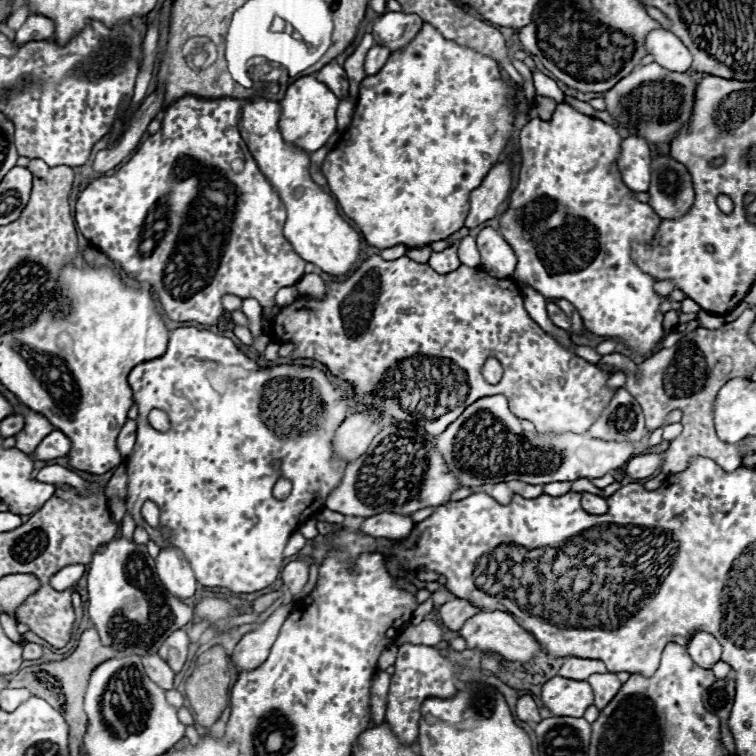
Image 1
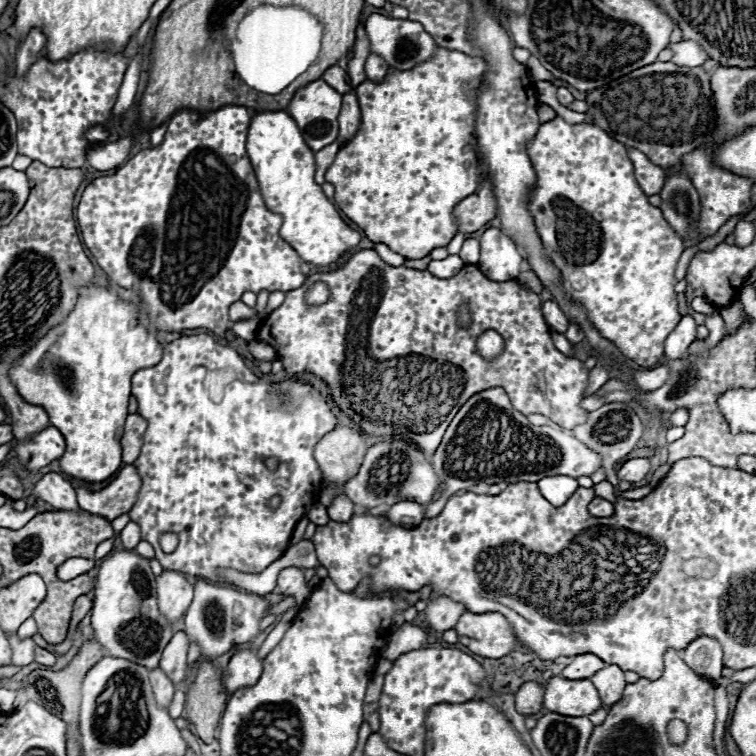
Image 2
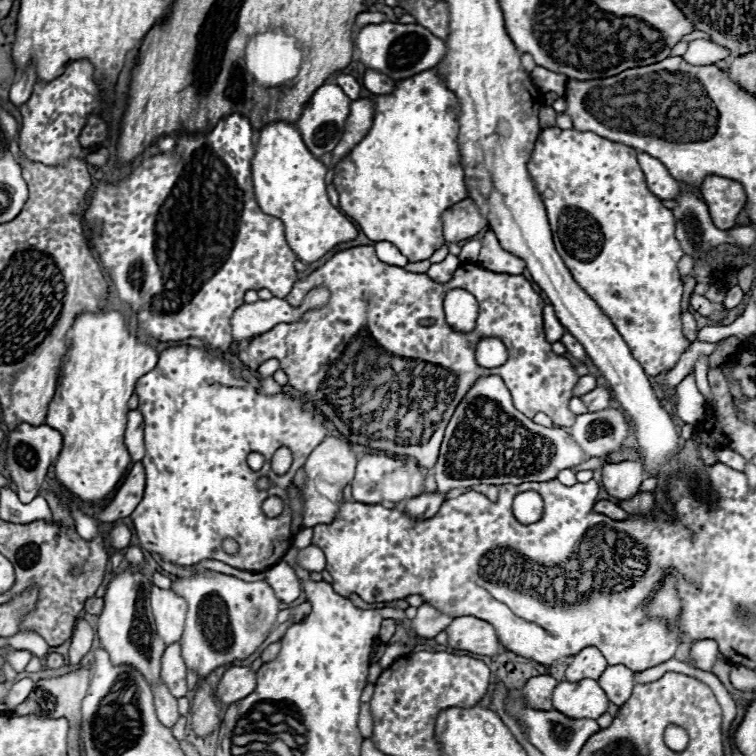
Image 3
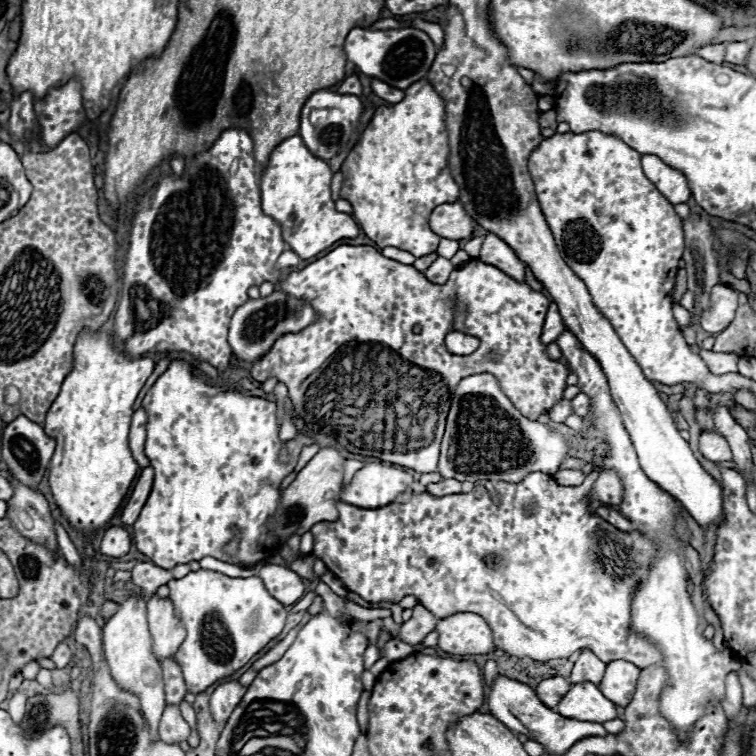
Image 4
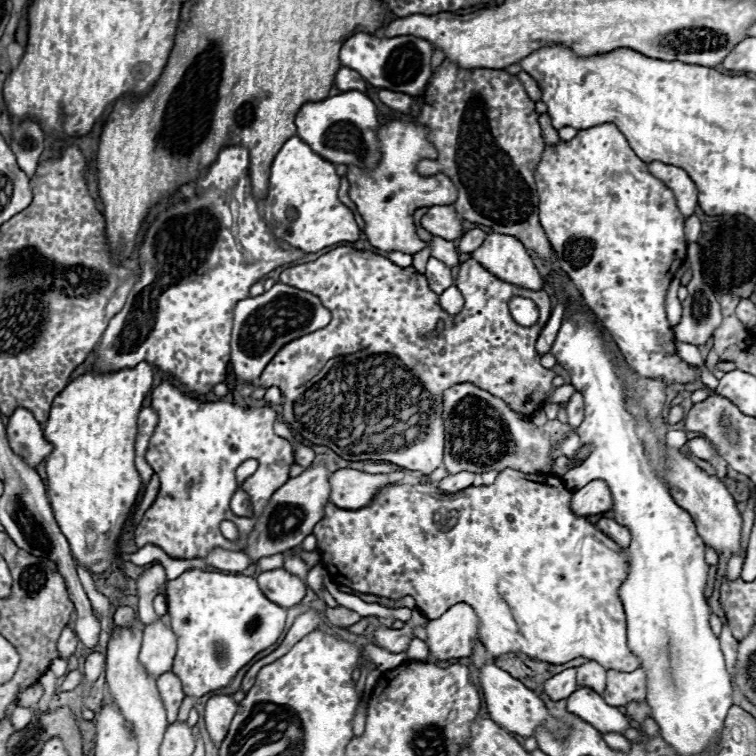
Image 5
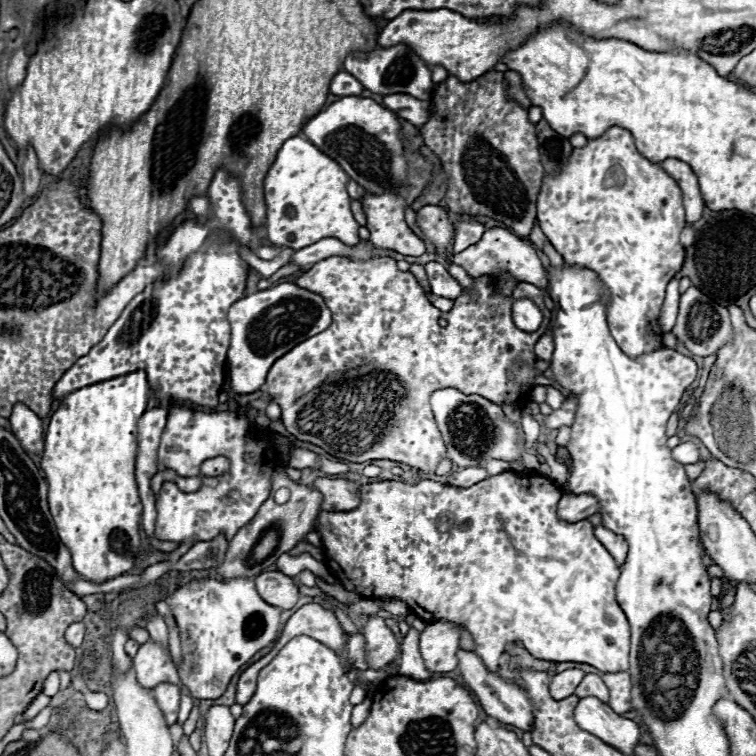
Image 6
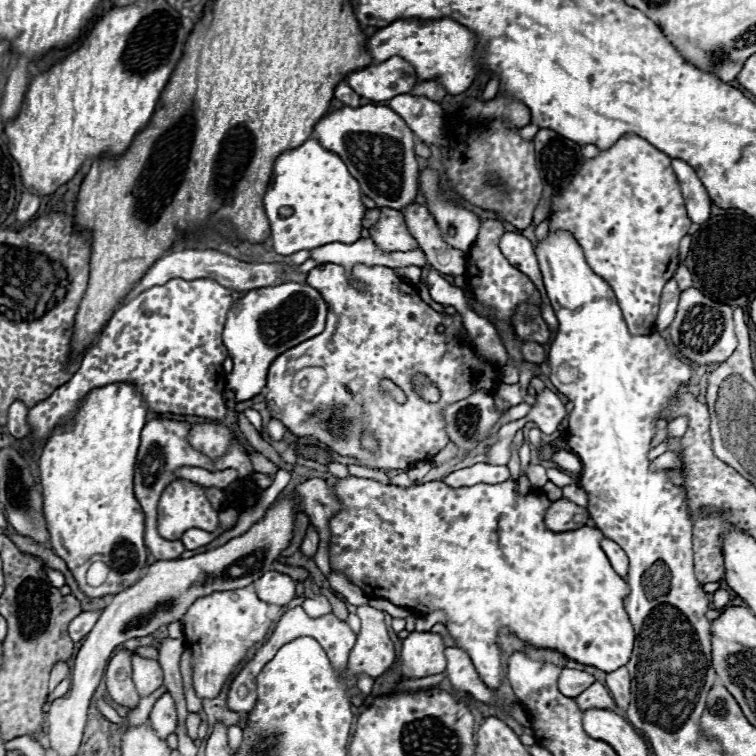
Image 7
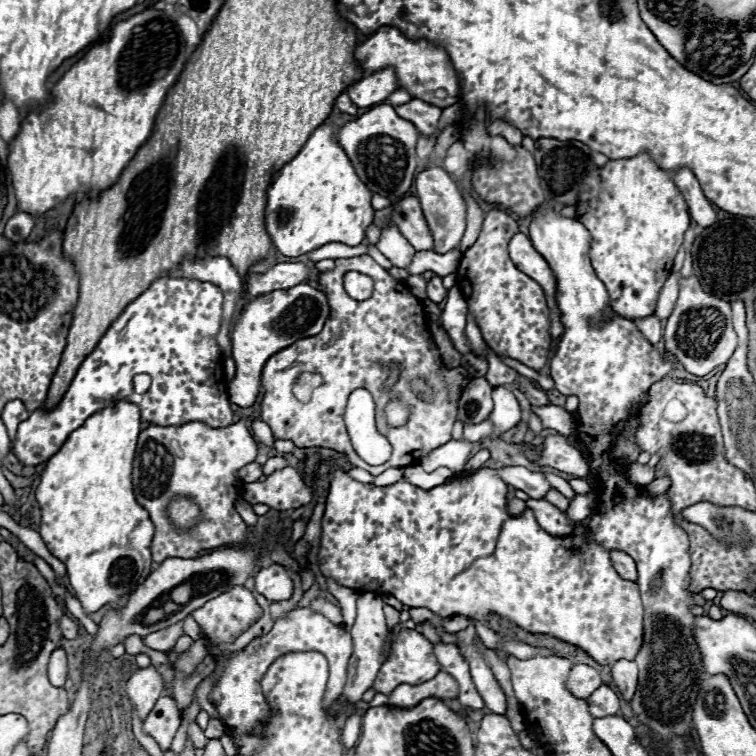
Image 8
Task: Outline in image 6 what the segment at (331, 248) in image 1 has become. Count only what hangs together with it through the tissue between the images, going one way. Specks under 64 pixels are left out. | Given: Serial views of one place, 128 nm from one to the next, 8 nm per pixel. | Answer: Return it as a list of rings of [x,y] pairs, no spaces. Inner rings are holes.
[[[300,136],[286,140],[264,182],[268,240],[278,248],[284,246],[292,250],[306,248],[322,238],[338,238],[348,246],[358,244],[360,224],[354,220],[350,210],[350,196],[346,192],[348,180],[350,178],[340,164],[336,164],[336,160],[332,160],[312,142]]]

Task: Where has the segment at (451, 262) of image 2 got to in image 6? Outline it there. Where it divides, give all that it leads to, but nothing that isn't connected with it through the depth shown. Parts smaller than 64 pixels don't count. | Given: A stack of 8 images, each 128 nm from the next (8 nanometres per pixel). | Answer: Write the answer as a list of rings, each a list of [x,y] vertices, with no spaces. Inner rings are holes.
[[[438,262],[426,264],[426,274],[428,274],[428,282],[434,296],[456,300],[462,294],[462,286],[448,274],[448,270],[442,264]]]

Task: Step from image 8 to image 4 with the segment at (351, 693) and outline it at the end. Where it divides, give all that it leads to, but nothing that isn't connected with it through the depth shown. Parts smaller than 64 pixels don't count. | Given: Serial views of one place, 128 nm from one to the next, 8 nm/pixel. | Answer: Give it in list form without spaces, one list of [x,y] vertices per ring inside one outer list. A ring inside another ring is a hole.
[[[418,604],[412,608],[412,618],[400,626],[400,632],[396,638],[406,644],[420,644],[424,636],[434,630],[436,622],[438,618],[432,616],[424,606]]]

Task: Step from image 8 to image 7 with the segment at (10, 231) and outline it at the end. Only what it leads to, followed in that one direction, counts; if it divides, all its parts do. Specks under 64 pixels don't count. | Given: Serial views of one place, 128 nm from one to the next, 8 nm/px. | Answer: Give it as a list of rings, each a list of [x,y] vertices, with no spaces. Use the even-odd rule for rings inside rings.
[[[24,192],[18,208],[16,208],[16,222],[14,222],[14,230],[20,230],[24,224],[28,224],[36,212],[38,212],[38,206],[40,206],[40,198],[30,194],[30,192]]]

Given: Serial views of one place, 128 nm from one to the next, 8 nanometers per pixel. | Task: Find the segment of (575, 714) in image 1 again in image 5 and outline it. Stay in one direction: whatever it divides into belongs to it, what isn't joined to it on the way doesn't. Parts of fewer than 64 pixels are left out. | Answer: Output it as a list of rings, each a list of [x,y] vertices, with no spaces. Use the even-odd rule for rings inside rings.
[[[578,688],[566,704],[568,712],[580,716],[584,722],[592,724],[598,732],[622,734],[630,728],[630,720],[614,706],[608,706],[600,694],[590,688]]]

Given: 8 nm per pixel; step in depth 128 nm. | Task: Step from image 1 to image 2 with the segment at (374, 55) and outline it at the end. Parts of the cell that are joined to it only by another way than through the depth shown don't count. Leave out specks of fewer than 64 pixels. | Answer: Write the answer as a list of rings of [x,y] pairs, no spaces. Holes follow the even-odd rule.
[[[370,54],[368,60],[366,60],[366,76],[368,76],[368,80],[382,82],[386,74],[388,74],[388,64],[380,56]]]

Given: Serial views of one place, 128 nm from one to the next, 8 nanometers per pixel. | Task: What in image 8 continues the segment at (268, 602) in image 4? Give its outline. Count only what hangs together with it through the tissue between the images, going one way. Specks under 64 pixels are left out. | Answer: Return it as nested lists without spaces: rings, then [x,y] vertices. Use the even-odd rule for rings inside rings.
[[[244,586],[230,588],[220,596],[208,600],[202,608],[194,610],[194,620],[202,626],[208,640],[232,642],[232,636],[242,634],[258,618],[260,606],[250,590]]]

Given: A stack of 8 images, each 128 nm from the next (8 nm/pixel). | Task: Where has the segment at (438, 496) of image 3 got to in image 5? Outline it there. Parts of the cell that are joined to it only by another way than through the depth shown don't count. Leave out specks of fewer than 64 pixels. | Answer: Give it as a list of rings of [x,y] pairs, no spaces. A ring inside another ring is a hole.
[[[458,472],[458,474],[452,474],[452,476],[446,476],[444,480],[440,480],[436,486],[448,494],[454,494],[454,492],[460,492],[468,486],[472,486],[474,482],[474,472]]]

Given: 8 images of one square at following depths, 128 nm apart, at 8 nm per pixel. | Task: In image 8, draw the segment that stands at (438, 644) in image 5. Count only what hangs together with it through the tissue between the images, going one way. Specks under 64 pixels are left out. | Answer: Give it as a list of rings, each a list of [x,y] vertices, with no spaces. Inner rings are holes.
[[[400,630],[394,636],[394,640],[390,644],[390,654],[388,654],[386,662],[382,664],[382,668],[374,680],[374,686],[372,686],[374,692],[390,696],[392,688],[396,688],[400,684],[424,684],[424,682],[432,680],[432,676],[436,676],[440,672],[440,664],[436,662],[432,648],[434,648],[434,644],[430,640],[426,640],[420,632]]]

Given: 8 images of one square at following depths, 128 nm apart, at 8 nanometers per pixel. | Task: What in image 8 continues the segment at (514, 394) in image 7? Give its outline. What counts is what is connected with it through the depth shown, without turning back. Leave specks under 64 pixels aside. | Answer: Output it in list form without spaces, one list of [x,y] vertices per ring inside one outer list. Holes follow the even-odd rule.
[[[498,386],[496,404],[494,404],[492,414],[488,416],[488,420],[494,424],[494,432],[490,436],[486,436],[484,440],[498,440],[504,432],[508,432],[510,428],[514,428],[520,422],[520,414],[522,412],[520,412],[516,396],[510,390]]]

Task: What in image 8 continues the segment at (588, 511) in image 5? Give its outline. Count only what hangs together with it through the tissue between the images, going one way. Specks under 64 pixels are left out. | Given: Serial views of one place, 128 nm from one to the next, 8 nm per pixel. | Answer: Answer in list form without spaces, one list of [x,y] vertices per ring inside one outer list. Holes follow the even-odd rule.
[[[528,498],[528,500],[526,500],[526,506],[528,506],[530,510],[534,510],[534,516],[536,516],[540,528],[546,530],[548,534],[552,534],[552,536],[572,534],[574,524],[570,524],[568,518],[566,518],[566,514],[560,512],[554,504],[550,504],[550,502],[546,502],[546,500]]]

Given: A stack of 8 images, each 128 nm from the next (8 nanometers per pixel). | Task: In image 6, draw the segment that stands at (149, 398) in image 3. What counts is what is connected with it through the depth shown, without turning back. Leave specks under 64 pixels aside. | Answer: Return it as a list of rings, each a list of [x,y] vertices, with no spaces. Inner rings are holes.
[[[170,404],[168,424],[162,434],[158,452],[160,470],[172,468],[178,472],[178,476],[184,478],[200,476],[202,462],[216,456],[226,456],[230,460],[230,468],[220,476],[202,478],[198,492],[182,492],[174,482],[164,482],[156,500],[158,540],[182,544],[190,542],[192,538],[196,542],[206,542],[216,538],[218,534],[224,534],[228,540],[232,540],[232,536],[242,526],[246,526],[252,516],[256,516],[260,504],[264,504],[264,500],[270,496],[270,480],[276,466],[270,444],[262,436],[258,436],[256,424],[252,432],[252,424],[244,414],[206,414]]]

